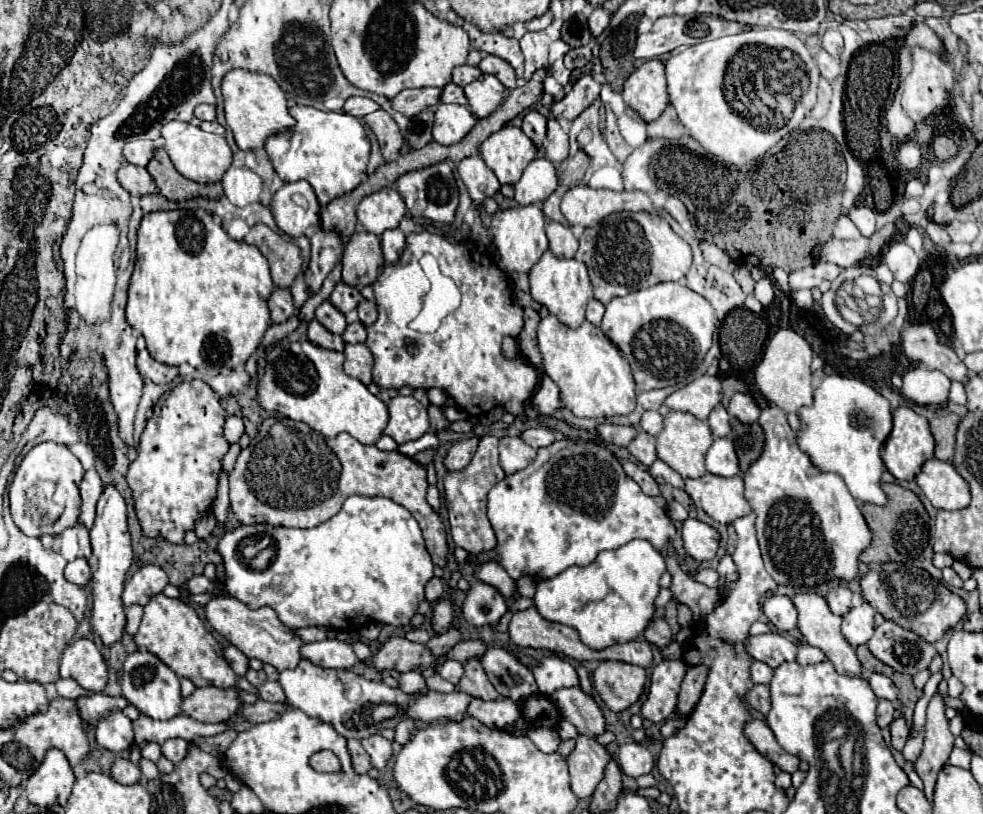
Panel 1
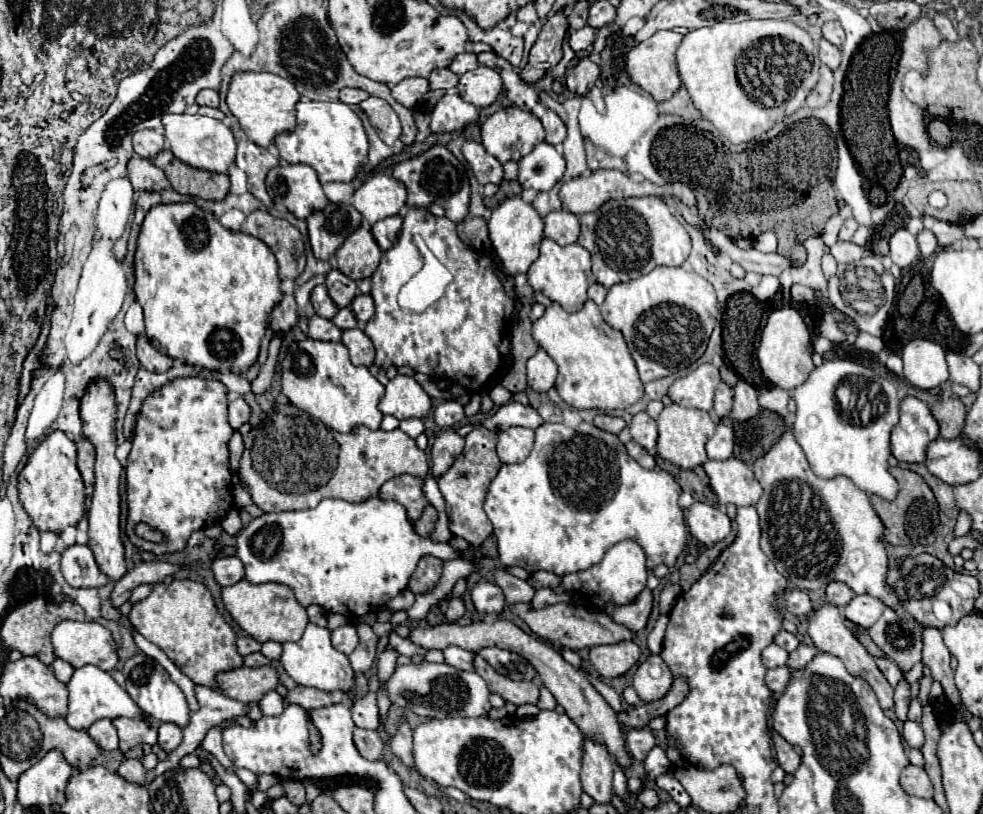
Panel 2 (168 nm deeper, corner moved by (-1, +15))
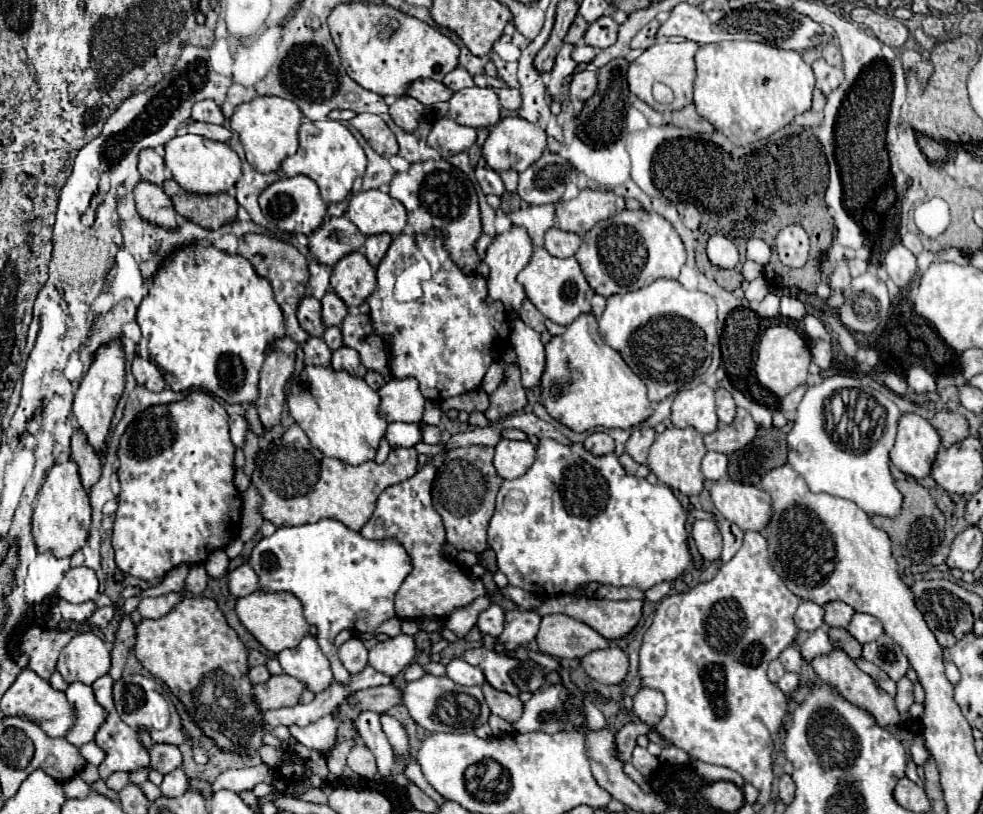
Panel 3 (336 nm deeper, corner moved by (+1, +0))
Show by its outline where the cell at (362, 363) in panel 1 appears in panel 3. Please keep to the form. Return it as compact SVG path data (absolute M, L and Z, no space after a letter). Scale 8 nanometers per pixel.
M346 345L334 351L334 355L332 355L332 367L346 369L352 377L364 377L368 373L368 369L364 367L364 363L360 361L358 351L354 351L352 347L346 347Z

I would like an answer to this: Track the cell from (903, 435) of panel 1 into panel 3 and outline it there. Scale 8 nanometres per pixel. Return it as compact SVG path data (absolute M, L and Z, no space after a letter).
M904 413L898 421L898 437L890 451L890 461L902 473L922 479L930 473L940 447L936 429L916 413Z

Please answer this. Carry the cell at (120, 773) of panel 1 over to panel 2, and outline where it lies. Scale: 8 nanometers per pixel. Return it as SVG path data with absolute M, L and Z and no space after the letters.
M122 760L118 774L124 780L130 780L132 784L144 784L146 782L146 770L140 760Z

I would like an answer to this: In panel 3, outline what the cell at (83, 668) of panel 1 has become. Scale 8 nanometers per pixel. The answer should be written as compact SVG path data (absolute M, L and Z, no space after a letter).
M92 631L78 633L60 651L60 657L56 663L56 669L68 683L82 681L86 685L92 685L98 677L108 675L110 667L112 667L110 649Z

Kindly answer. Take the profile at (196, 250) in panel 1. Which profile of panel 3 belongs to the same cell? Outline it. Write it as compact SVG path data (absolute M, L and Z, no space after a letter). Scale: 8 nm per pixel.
M200 243L180 245L174 255L158 267L150 291L138 307L136 321L148 345L150 359L176 379L174 387L178 385L182 391L202 387L226 403L256 403L258 375L266 351L276 337L284 335L282 309L274 299L270 281L260 277L242 255L230 255L214 245Z

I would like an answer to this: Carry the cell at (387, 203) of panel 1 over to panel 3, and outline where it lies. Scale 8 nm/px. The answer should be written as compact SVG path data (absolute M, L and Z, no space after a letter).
M380 189L360 191L352 197L344 213L364 235L398 235L406 227L406 209Z

